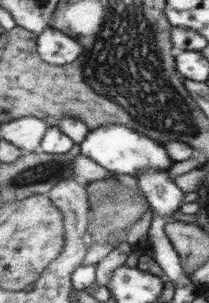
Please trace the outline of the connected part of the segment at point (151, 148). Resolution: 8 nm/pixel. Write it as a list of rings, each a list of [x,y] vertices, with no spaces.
[[[100,125],[98,128],[90,130],[80,146],[82,155],[89,157],[89,159],[113,174],[127,174],[136,177],[138,173],[142,173],[146,169],[168,171],[173,166],[173,161],[160,143],[140,135],[137,131],[133,131],[133,129],[124,125]]]

